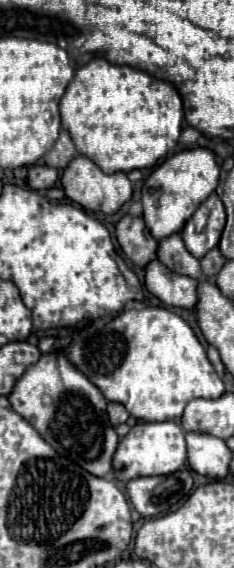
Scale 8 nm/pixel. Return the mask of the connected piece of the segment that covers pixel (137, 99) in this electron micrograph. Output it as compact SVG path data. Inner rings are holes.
M102 57L92 59L84 67L80 67L66 87L64 97L60 99L60 117L62 129L66 129L78 149L78 153L86 155L104 173L116 171L132 171L132 169L146 169L154 167L158 159L166 157L170 149L178 143L184 110L182 99L172 85L150 77L148 73L128 67L128 65L112 65ZM100 87L104 91L108 87L124 87L128 91L128 99L132 101L132 113L128 113L128 123L114 123L110 117L112 101L102 103L100 111Z

